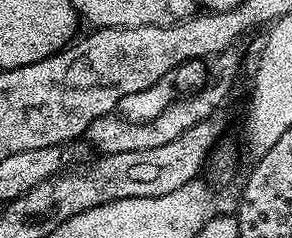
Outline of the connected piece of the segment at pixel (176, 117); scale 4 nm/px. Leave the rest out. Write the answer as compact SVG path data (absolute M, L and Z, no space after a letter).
M233 47L224 49L208 62L209 78L198 93L193 93L182 101L171 102L158 117L153 117L150 121L128 121L125 117L117 117L118 115L100 117L95 123L91 123L87 141L98 149L98 154L104 155L123 151L147 151L150 147L163 147L166 143L171 143L171 139L179 139L179 135L183 135L183 131L191 131L195 123L203 123L208 117L214 116L218 112L216 109L228 99L229 92L233 89L233 80L241 69L241 57L235 50Z

